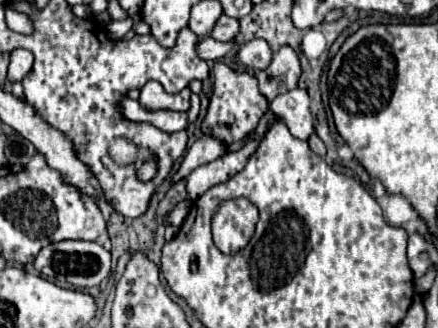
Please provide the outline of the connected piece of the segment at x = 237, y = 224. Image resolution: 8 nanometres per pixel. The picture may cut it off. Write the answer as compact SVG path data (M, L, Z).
M249 199L225 201L213 221L213 241L217 249L225 255L241 251L253 237L257 219L259 211Z

